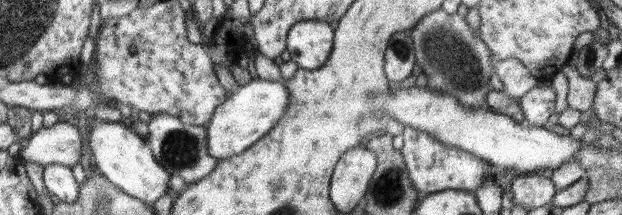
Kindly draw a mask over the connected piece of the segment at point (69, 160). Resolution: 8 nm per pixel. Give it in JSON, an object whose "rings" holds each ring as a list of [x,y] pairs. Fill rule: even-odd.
{"rings":[[[69,122],[42,126],[25,139],[18,155],[25,163],[59,164],[72,168],[81,161],[81,135]]]}

